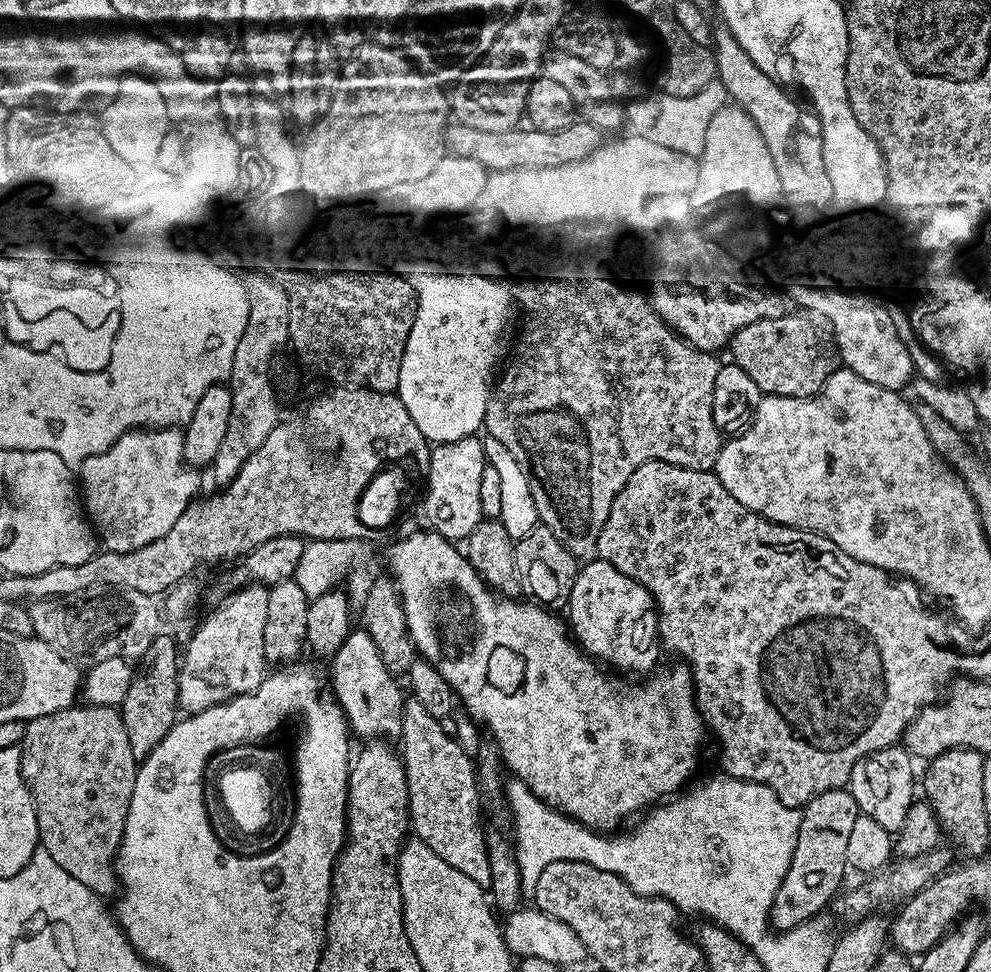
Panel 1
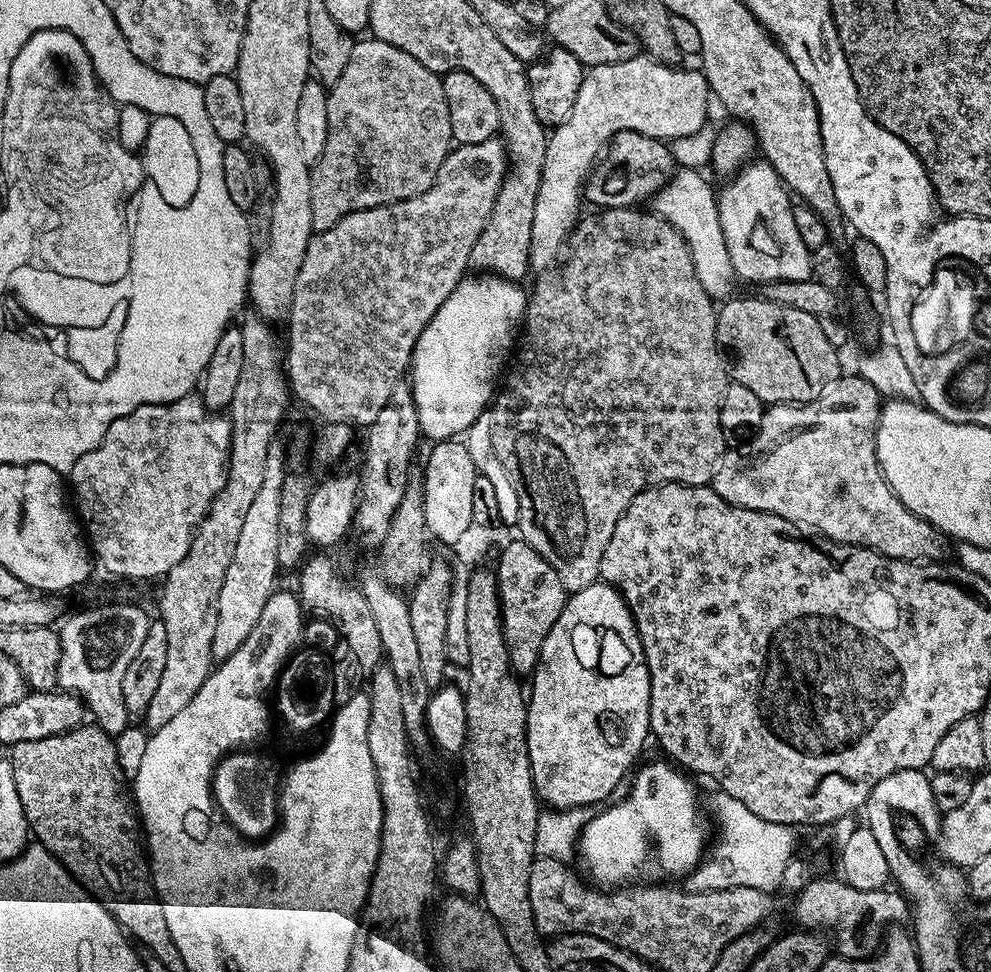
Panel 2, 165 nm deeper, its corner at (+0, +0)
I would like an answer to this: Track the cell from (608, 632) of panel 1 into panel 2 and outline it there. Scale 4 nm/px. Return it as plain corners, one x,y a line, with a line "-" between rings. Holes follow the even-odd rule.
597,582
585,589
571,593
564,601
562,614
554,622
550,634
546,634
546,642
540,651
540,660
536,663
535,672
531,673
532,693
526,696
528,706
528,757
530,758
530,770
532,781
536,787
536,795
549,809
563,810
565,808
588,808
599,800
604,800
624,780
628,771
633,771
632,763
640,756
644,743
650,740
648,719
650,718
650,674
648,663
642,650
640,635
636,629
636,620
628,609
628,604
620,592
610,584

